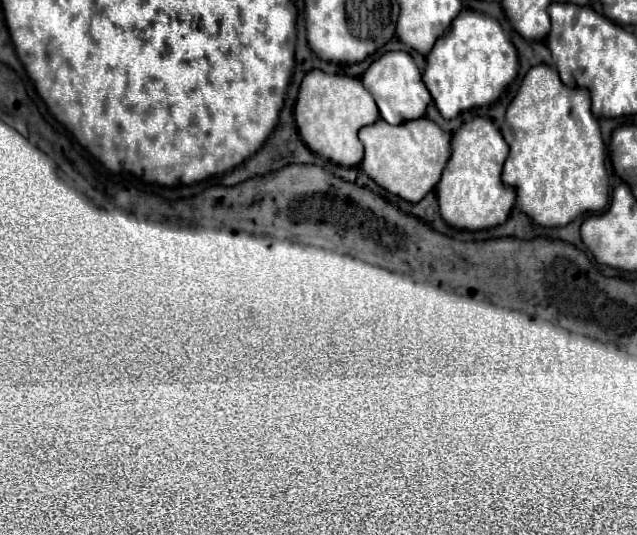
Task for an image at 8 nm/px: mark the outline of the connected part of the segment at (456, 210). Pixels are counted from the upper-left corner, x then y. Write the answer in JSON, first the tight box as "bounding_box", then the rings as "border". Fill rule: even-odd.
{"bounding_box":[435,116,515,230],"border":[[[477,116],[465,122],[451,138],[451,158],[435,188],[439,212],[443,220],[463,230],[485,230],[503,224],[515,202],[515,190],[501,180],[503,162],[507,158],[507,144],[489,118]]]}

